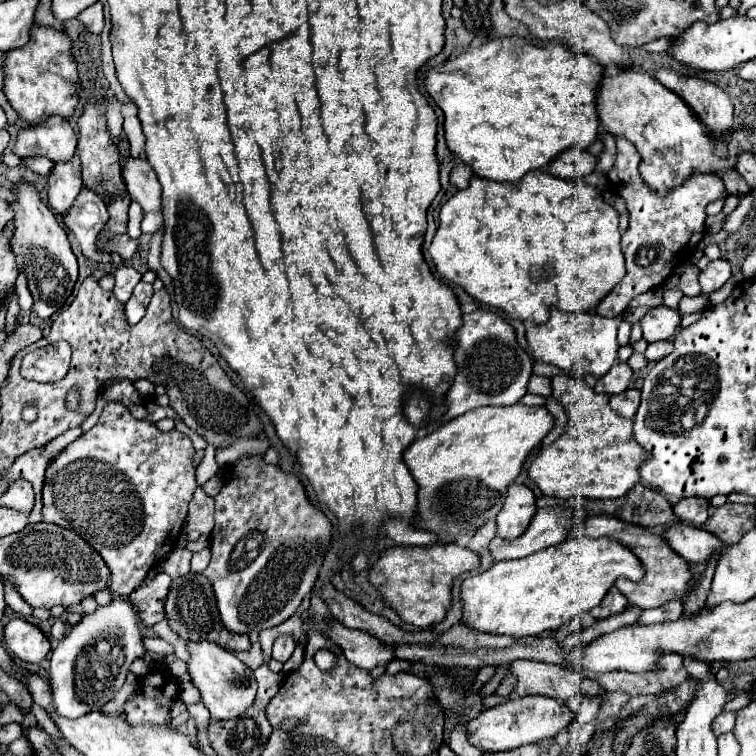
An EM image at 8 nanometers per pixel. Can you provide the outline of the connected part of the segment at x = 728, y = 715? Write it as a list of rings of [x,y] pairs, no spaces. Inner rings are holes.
[[[722,712],[720,716],[714,718],[714,734],[720,736],[720,734],[726,734],[726,732],[732,732],[734,728],[734,712]]]

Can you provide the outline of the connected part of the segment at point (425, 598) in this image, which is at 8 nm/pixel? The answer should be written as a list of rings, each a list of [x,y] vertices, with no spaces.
[[[458,544],[434,546],[392,546],[382,552],[378,562],[370,568],[368,580],[380,592],[386,606],[390,606],[406,624],[426,628],[440,622],[452,604],[452,582],[456,576],[476,570],[478,556]]]

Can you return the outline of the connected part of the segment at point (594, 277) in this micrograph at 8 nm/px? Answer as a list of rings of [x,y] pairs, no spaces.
[[[532,170],[528,172],[522,180],[518,182],[494,182],[494,180],[486,180],[480,176],[472,176],[470,186],[456,192],[440,210],[440,226],[436,230],[436,236],[432,240],[430,246],[430,256],[436,264],[436,270],[440,276],[444,276],[446,280],[462,286],[472,298],[476,298],[478,302],[484,302],[488,306],[496,306],[500,310],[504,310],[510,318],[514,320],[530,320],[532,324],[544,324],[550,316],[550,308],[558,308],[564,312],[574,312],[574,314],[582,314],[582,312],[590,312],[592,308],[596,308],[596,304],[606,298],[612,288],[622,280],[622,276],[626,276],[626,268],[624,268],[624,256],[620,250],[620,230],[618,230],[618,212],[602,198],[602,192],[590,184],[586,184],[584,180],[562,180],[556,176],[550,176],[544,170]]]

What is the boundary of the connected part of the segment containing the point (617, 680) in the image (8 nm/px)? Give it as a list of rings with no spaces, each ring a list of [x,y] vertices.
[[[668,654],[660,660],[658,672],[648,674],[630,674],[630,672],[606,672],[606,674],[586,674],[592,680],[598,680],[606,690],[618,690],[628,696],[638,694],[658,694],[670,688],[676,688],[688,680],[688,672],[682,664],[682,656]]]

